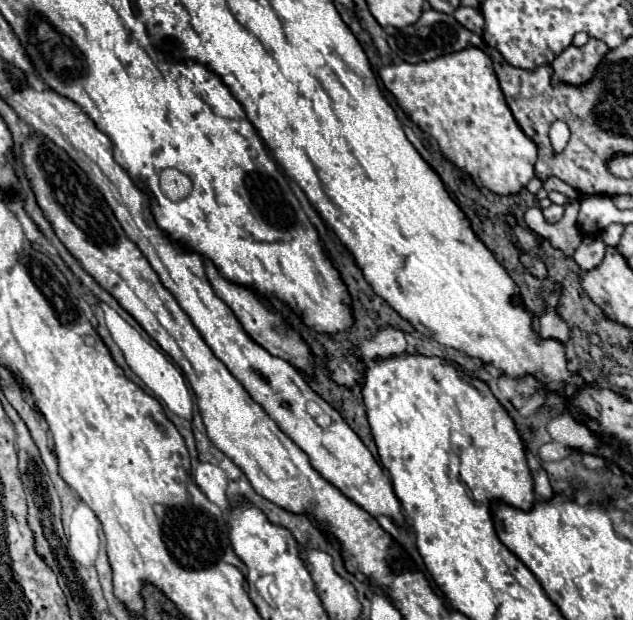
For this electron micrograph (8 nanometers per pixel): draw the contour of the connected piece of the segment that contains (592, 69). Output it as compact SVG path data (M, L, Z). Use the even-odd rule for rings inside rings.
M590 39L584 47L570 45L552 61L552 85L568 83L580 87L590 83L608 51L608 45L598 39Z

